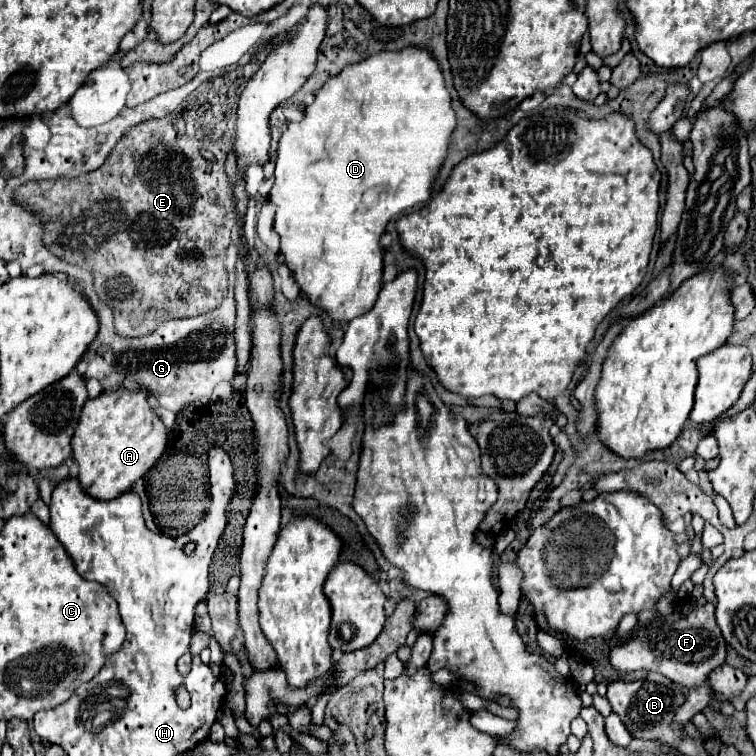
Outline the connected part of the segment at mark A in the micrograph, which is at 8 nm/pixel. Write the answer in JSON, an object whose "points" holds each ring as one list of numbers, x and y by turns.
{"points":[[117,389,117,391,105,391,97,399,89,399,81,411,79,423,73,433,73,459,79,465,77,481,85,489,87,495,99,501,111,501,119,497,121,493,129,491,131,485,143,477,155,461,163,455,167,447,167,429,161,423,161,419,155,415,153,407,149,405,149,395,145,391,129,391,129,389]]}

